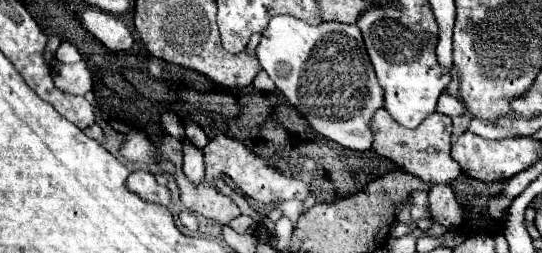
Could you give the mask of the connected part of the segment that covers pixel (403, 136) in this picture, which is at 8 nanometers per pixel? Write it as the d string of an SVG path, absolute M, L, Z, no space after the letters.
M380 108L374 112L370 120L370 128L374 134L372 148L376 150L376 154L392 160L394 164L398 164L398 168L406 170L408 174L418 176L426 184L442 184L442 182L448 184L462 174L460 166L450 158L450 134L452 134L450 116L434 112L418 128L408 130L396 124L392 116L384 108Z

